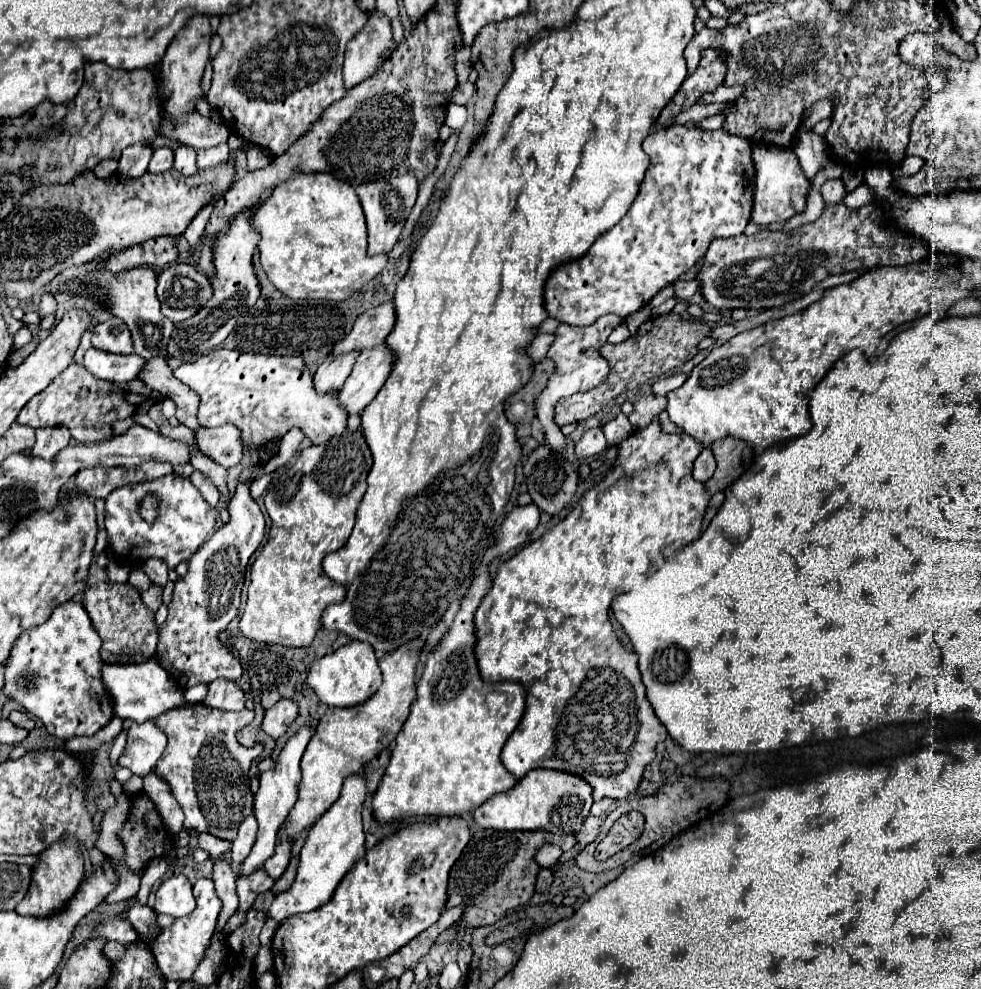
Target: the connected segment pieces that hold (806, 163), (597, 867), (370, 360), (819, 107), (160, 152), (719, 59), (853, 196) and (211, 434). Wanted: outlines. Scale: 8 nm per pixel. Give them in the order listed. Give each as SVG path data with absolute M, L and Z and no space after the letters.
M796 131L794 135L794 153L804 169L804 173L808 175L808 179L814 179L814 175L818 173L818 169L828 161L828 151L824 145L824 139L814 133L814 131Z
M598 841L586 845L586 849L576 857L576 865L578 865L580 869L592 871L592 873L600 873L600 871L604 871L604 867L606 867L606 869L614 869L614 867L608 865L612 859L608 859L608 861L596 861L596 859L594 859L594 849L596 849L596 845L598 845Z
M386 343L366 349L356 359L356 365L340 389L340 403L348 409L348 413L360 413L386 383L392 367L396 363L396 355L388 349Z
M822 99L816 101L816 105L812 105L806 113L804 113L804 121L802 121L802 129L812 129L818 121L826 119L832 115L832 101L830 99Z
M158 147L152 153L152 161L148 165L150 173L164 173L168 169L172 169L172 161L174 161L174 153L170 147Z
M706 49L700 55L698 69L686 77L682 87L676 91L672 101L662 109L656 127L670 127L674 117L688 107L696 105L704 93L716 91L724 83L726 77L726 51L720 49Z
M860 185L858 189L854 189L852 193L848 193L842 203L848 207L848 209L856 209L856 207L864 207L872 201L872 191L866 187L866 185Z
M224 425L214 429L196 429L194 435L198 451L224 469L234 467L244 455L244 449L240 449L240 437L236 437L236 429L228 429Z

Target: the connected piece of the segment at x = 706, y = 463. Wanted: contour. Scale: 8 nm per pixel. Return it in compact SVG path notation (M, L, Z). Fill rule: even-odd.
M704 449L704 453L696 459L694 463L694 477L698 481L706 481L712 477L716 469L716 462L714 462L714 457L710 453L710 449Z

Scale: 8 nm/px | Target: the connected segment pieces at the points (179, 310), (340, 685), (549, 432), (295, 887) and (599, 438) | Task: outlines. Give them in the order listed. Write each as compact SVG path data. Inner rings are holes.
M174 263L158 275L158 299L164 317L180 323L192 317L212 297L210 281L194 265Z
M350 641L334 653L316 659L308 671L308 685L328 707L352 707L366 701L382 685L374 649L364 641Z
M602 315L600 319L596 319L592 325L586 325L586 327L576 327L572 329L570 325L560 325L554 333L554 343L550 345L548 349L548 355L552 361L554 361L554 373L548 377L548 385L544 387L544 391L534 399L534 409L536 409L536 417L540 419L540 423L544 425L546 429L546 437L552 445L552 449L560 451L564 449L564 435L560 433L560 427L558 425L552 425L552 409L556 405L556 401L560 397L568 397L572 393L578 393L578 391L588 391L592 387L598 387L604 377L608 375L608 363L598 355L598 349L600 345L606 343L608 335L614 331L614 327L618 327L622 319L616 317L616 315Z
M356 773L354 777L348 777L344 781L338 801L308 831L306 843L300 851L300 863L298 863L298 871L296 871L296 879L294 879L292 887L284 893L274 895L274 901L268 909L268 915L274 921L282 923L292 915L314 911L332 899L332 893L338 887L338 883L342 881L342 877L348 873L348 869L352 869L352 865L366 851L362 815L360 815L364 803L366 803L364 775Z
M602 427L588 429L588 431L582 435L582 439L576 443L576 457L578 457L578 459L592 457L592 455L602 453L606 447L608 447L608 443L606 443L606 437L604 437Z

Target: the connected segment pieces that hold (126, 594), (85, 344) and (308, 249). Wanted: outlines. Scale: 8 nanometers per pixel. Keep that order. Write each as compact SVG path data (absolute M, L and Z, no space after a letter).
M96 583L84 591L82 605L90 615L94 629L102 637L100 651L104 663L146 661L154 655L158 645L158 627L154 625L154 611L144 607L140 593L130 583Z
M90 329L82 333L80 345L78 345L78 349L76 349L76 355L74 355L74 361L76 361L76 363L82 363L82 357L84 357L84 353L90 349L90 335L92 335L92 331L90 331Z
M300 173L276 185L272 195L258 207L254 225L262 233L258 243L262 267L270 283L290 299L344 301L366 287L388 261L388 255L366 255L366 223L356 191L330 173Z

